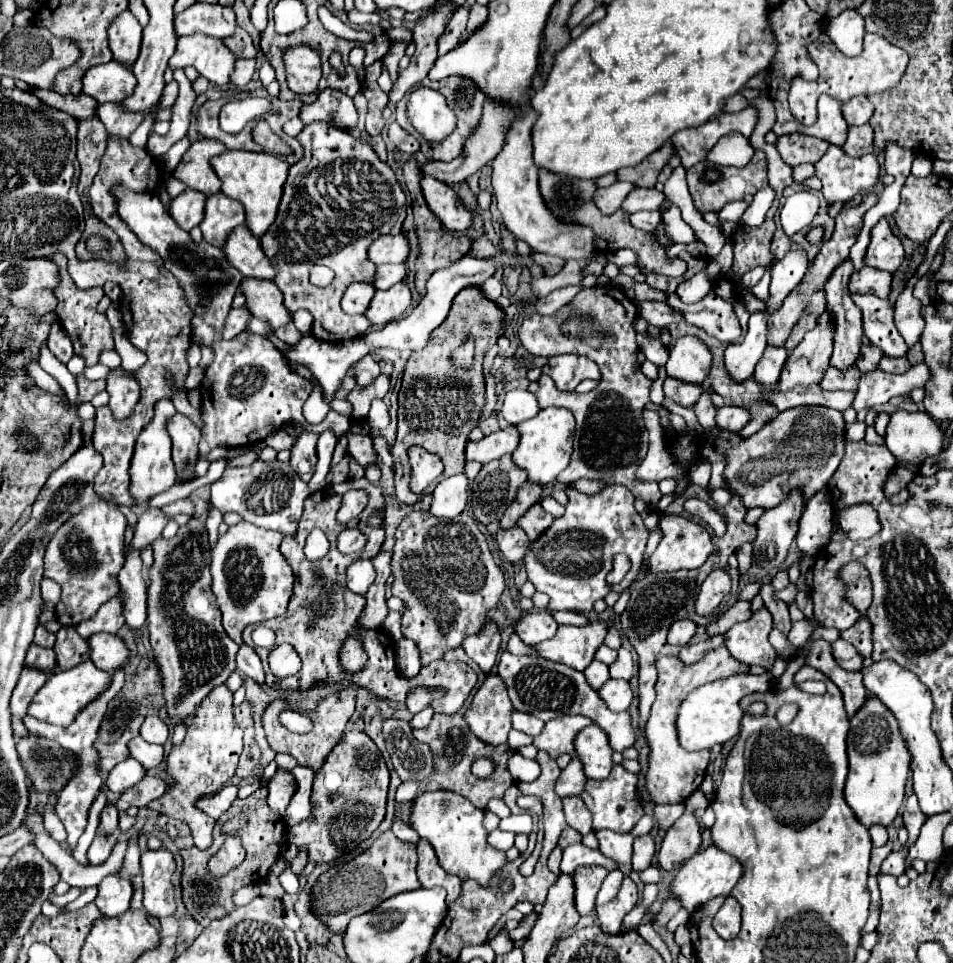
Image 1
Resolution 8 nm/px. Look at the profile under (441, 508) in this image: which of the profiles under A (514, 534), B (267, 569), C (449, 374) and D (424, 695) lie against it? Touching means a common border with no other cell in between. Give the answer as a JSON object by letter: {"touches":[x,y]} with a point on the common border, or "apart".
{"A":"apart","B":"apart","C":{"touches":[454,474]},"D":"apart"}

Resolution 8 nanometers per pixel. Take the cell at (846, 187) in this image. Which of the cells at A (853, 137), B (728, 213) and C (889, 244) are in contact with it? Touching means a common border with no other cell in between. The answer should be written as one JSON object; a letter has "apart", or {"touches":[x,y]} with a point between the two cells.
{"A":{"touches":[854,156]},"B":"apart","C":"apart"}

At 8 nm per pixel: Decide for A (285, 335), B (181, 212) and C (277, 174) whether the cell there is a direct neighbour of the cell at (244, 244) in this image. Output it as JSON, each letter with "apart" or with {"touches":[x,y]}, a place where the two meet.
{"A":"apart","B":"apart","C":{"touches":[250,232]}}

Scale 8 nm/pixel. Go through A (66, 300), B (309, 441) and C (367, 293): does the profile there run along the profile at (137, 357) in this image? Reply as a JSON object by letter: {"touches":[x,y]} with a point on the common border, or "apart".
{"A":{"touches":[113,336]},"B":"apart","C":"apart"}

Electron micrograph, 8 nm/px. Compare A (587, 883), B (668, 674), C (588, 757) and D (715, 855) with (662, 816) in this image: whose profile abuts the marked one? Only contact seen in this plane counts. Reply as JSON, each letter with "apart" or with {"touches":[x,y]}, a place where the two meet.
{"A":"apart","B":{"touches":[671,803]},"C":"apart","D":"apart"}

